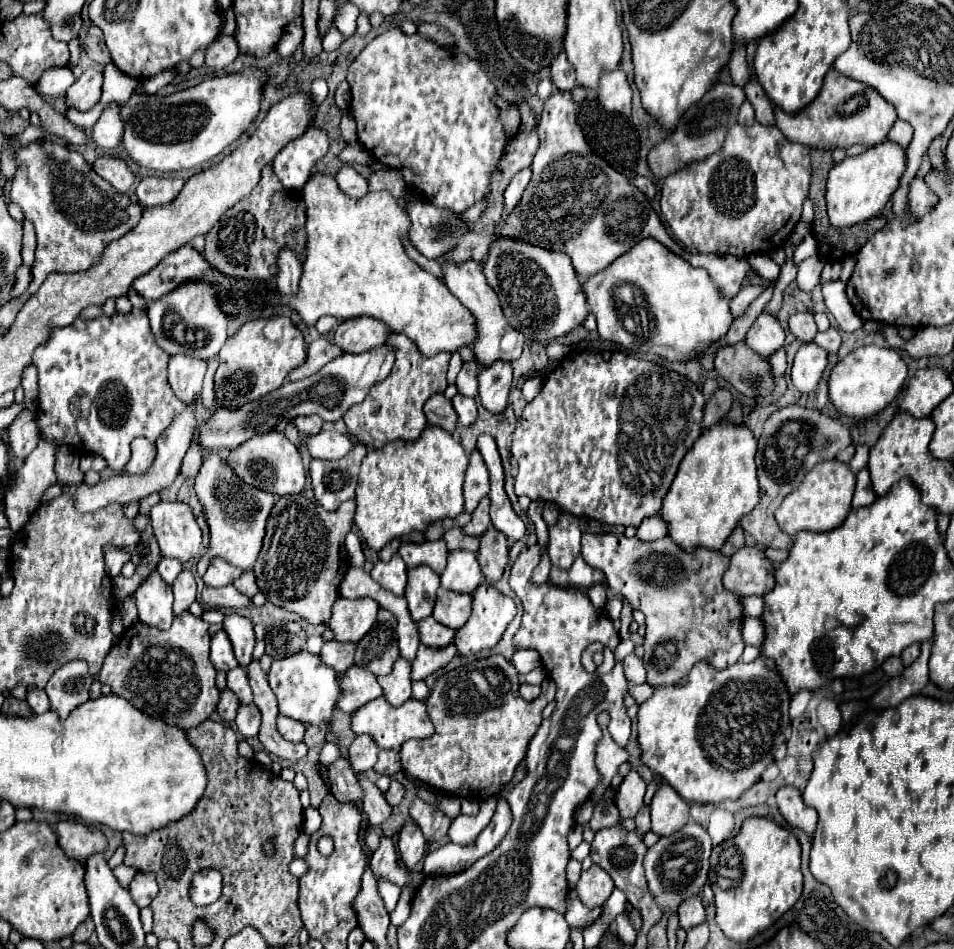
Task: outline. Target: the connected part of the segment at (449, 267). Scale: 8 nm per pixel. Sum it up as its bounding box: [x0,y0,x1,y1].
[440,260,522,364]

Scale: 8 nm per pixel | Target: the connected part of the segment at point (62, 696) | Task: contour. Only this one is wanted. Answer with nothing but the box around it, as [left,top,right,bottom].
[44,660,92,718]

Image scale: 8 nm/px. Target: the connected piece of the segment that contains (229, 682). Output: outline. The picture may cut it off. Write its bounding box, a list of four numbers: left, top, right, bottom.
[226,666,252,704]

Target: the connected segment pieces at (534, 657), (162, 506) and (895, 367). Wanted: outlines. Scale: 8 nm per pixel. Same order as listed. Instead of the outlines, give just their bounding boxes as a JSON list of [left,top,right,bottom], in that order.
[[512,650,540,674],[150,502,202,564],[828,346,906,422]]

